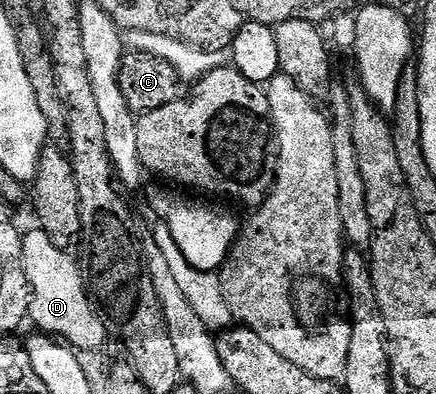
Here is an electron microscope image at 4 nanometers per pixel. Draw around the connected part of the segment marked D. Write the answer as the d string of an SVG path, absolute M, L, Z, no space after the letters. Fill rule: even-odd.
M33 230L32 233L23 237L22 246L24 269L28 279L30 289L30 320L36 323L41 333L51 334L59 338L65 345L73 349L85 352L86 350L100 350L105 347L104 343L108 340L110 329L101 313L98 311L93 299L88 295L88 288L84 284L84 273L81 265L72 261L73 257L67 252L58 250L54 242L46 233Z

